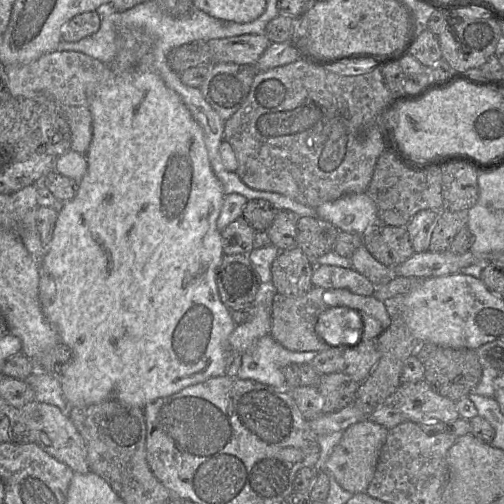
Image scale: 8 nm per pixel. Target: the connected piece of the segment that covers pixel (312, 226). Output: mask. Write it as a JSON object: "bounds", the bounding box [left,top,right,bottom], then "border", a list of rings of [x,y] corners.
{"bounds":[295,217,339,261],"border":[[[300,217],[295,246],[311,261],[333,251],[339,229],[317,217]]]}

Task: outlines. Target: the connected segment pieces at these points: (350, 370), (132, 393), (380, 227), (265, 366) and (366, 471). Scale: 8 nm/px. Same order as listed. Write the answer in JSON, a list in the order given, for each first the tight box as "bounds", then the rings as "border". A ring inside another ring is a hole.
[{"bounds":[342,340,379,381],"border":[[[375,340],[362,341],[354,347],[343,351],[344,364],[342,372],[354,381],[364,381],[379,361],[379,351]]]},{"bounds":[39,30,237,409],"border":[[[142,30],[121,31],[118,37],[118,53],[110,65],[113,73],[105,83],[100,83],[100,86],[108,87],[110,101],[107,108],[100,100],[100,89],[96,90],[91,101],[93,133],[85,154],[87,172],[80,180],[74,198],[58,205],[52,240],[46,247],[46,254],[39,265],[39,300],[43,314],[56,328],[61,342],[72,349],[72,357],[67,367],[58,375],[69,408],[115,400],[143,409],[148,403],[173,395],[190,385],[225,376],[228,338],[237,326],[231,317],[231,311],[222,303],[216,284],[216,272],[224,255],[222,236],[216,222],[225,194],[211,168],[203,130],[193,119],[180,96],[167,87],[157,73],[138,70],[139,61],[150,50],[151,39]]]},{"bounds":[362,223,415,267],"border":[[[377,223],[362,235],[362,244],[381,264],[395,267],[415,253],[406,227]]]},{"bounds":[236,334,317,392],"border":[[[269,334],[258,339],[250,350],[242,354],[242,363],[236,376],[272,386],[280,392],[288,392],[290,390],[282,368],[290,364],[310,363],[317,353],[290,351]]]},{"bounds":[326,419,389,494],"border":[[[370,419],[359,421],[343,431],[340,442],[334,447],[326,462],[326,468],[344,490],[352,494],[366,492],[374,477],[380,450],[388,431],[389,429]]]}]

